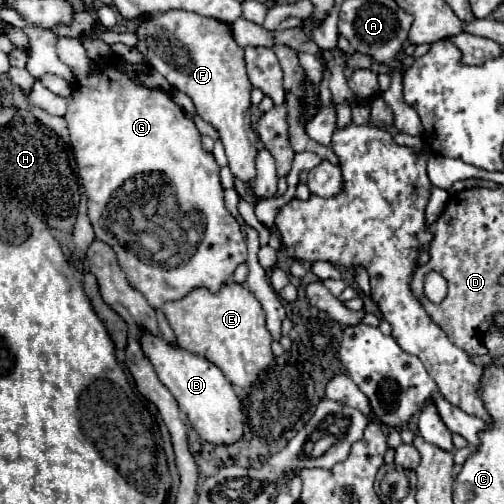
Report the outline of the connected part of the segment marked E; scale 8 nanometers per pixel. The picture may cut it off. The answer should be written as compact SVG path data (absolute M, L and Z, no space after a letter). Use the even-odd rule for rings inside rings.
M224 283L218 293L198 287L178 301L168 301L164 305L164 315L174 329L180 347L220 367L232 385L250 387L274 361L270 347L272 337L266 329L262 305L240 283Z

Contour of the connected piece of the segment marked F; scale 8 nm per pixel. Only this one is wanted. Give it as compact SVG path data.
M166 11L140 19L136 35L138 51L152 61L174 89L188 95L194 101L196 113L220 133L228 167L236 179L244 183L254 181L258 135L250 121L252 85L244 67L244 49L234 41L230 27L190 11Z

